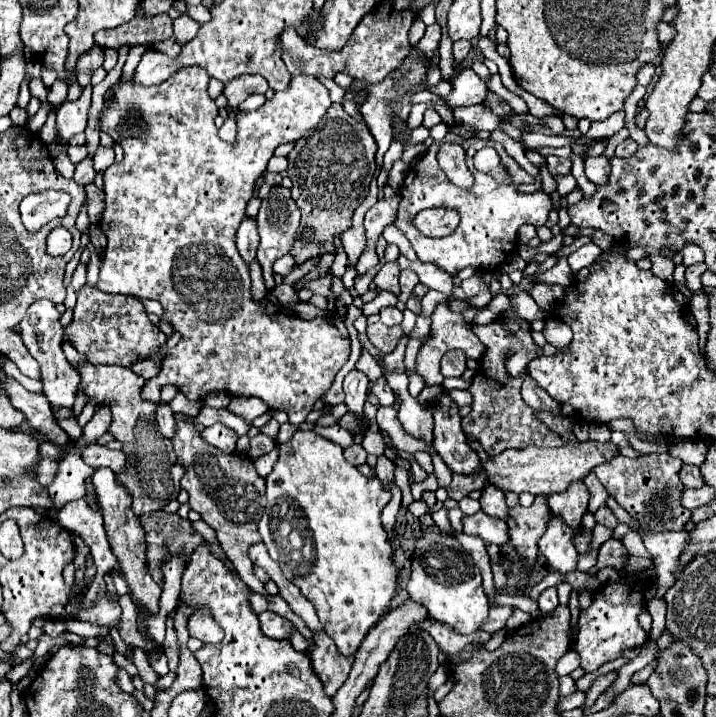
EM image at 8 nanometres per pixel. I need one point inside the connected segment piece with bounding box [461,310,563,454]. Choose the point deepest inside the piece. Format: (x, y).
(500, 420)

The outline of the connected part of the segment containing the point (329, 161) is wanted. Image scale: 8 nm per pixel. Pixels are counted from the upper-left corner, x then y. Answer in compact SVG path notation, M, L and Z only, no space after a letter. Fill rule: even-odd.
M331 104L311 134L305 134L299 142L295 142L295 148L287 158L289 178L293 180L291 196L303 214L299 234L305 226L315 230L311 244L301 244L297 234L295 246L291 248L291 256L295 256L297 264L317 254L321 256L327 252L337 252L333 238L351 228L351 216L367 196L367 188L375 170L375 152L377 144L375 138L371 138L365 122L355 122L341 104Z

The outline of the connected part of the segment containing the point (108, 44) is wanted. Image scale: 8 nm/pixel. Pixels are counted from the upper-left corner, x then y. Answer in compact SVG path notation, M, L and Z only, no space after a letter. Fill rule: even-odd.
M137 6L135 18L127 24L121 24L111 30L99 30L95 34L95 42L101 48L113 48L119 50L121 46L139 46L139 44L155 44L161 40L171 38L171 16L169 14L157 14L157 16L147 16L143 12L143 6Z

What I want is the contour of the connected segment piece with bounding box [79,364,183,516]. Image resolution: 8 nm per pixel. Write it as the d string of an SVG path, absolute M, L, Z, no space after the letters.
M87 364L79 368L81 372L81 384L79 390L83 388L89 398L97 398L101 402L111 404L113 412L113 422L109 432L123 442L123 452L127 454L127 470L117 474L117 480L131 492L133 496L133 510L137 516L155 512L169 504L171 500L177 498L183 478L183 468L177 464L173 444L171 440L163 438L155 426L155 406L147 400L141 400L139 392L141 386L145 384L145 378L133 374L129 368L121 366L95 366Z

